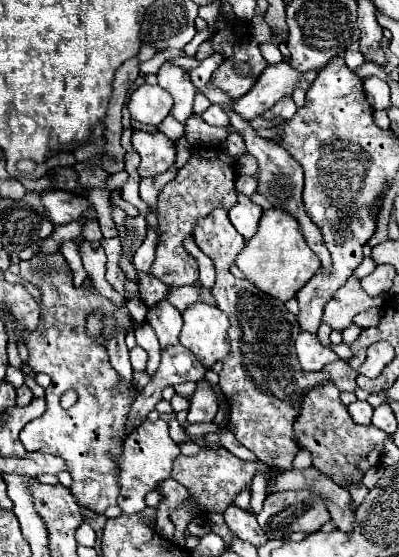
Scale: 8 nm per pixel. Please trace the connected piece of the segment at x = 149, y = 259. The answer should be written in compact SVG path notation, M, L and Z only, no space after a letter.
M147 228L147 238L145 242L135 250L133 254L133 264L141 270L141 272L149 272L151 270L151 264L155 260L155 248L157 248L157 234Z

